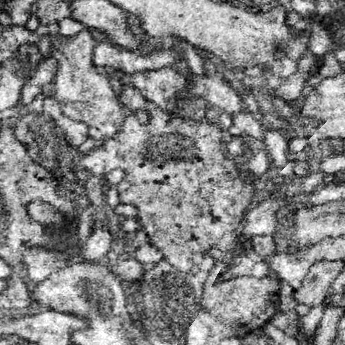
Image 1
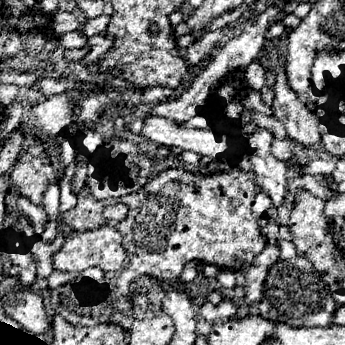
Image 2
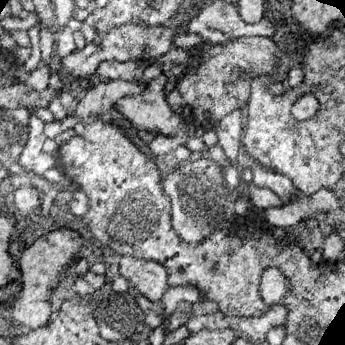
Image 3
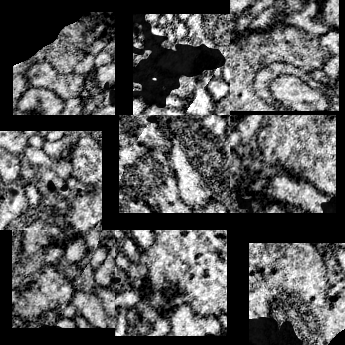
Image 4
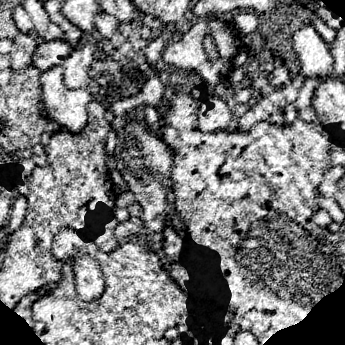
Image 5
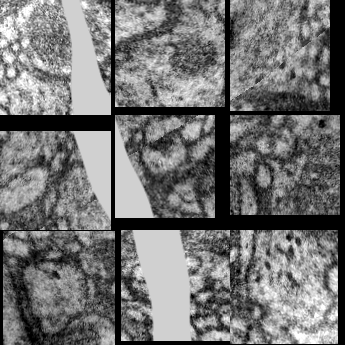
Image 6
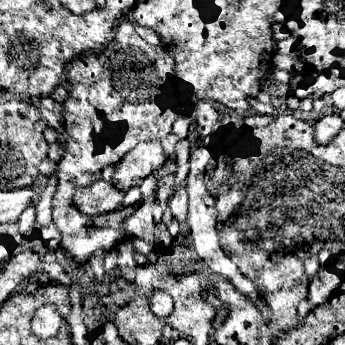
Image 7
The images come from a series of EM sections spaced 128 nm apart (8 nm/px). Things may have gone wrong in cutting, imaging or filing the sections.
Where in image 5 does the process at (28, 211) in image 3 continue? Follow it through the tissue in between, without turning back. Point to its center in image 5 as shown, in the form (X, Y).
(114, 2)

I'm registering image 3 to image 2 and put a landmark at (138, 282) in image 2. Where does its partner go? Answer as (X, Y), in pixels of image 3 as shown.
(101, 261)

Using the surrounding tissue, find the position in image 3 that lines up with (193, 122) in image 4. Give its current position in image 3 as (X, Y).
(166, 151)

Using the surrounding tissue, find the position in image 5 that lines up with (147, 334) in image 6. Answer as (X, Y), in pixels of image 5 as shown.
(266, 9)

